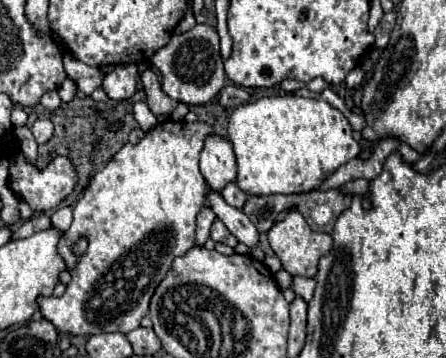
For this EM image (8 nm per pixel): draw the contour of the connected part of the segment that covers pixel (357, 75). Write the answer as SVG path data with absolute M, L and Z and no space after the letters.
M354 68L347 74L344 84L348 89L356 89L356 86L362 84L362 80L364 80L364 72L360 68Z

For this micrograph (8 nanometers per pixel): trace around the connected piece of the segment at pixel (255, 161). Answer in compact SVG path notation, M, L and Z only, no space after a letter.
M294 94L266 96L256 102L238 106L228 120L228 138L234 146L238 162L236 184L242 192L252 196L310 192L318 188L326 178L330 178L342 164L360 154L360 144L352 138L352 126L344 114L340 114L324 100L302 98Z

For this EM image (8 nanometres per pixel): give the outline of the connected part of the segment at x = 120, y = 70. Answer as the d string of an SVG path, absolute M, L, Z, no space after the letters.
M118 64L110 74L102 78L100 88L112 100L126 100L136 94L136 78L138 78L136 64Z

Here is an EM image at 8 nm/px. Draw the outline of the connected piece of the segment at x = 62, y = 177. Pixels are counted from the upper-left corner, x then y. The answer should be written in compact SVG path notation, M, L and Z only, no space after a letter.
M18 152L10 160L10 168L8 168L8 188L20 198L20 202L26 202L34 212L54 210L74 190L76 180L78 180L76 168L72 166L72 160L66 156L54 156L54 160L50 160L44 170L38 170L38 166L30 164L26 156Z

